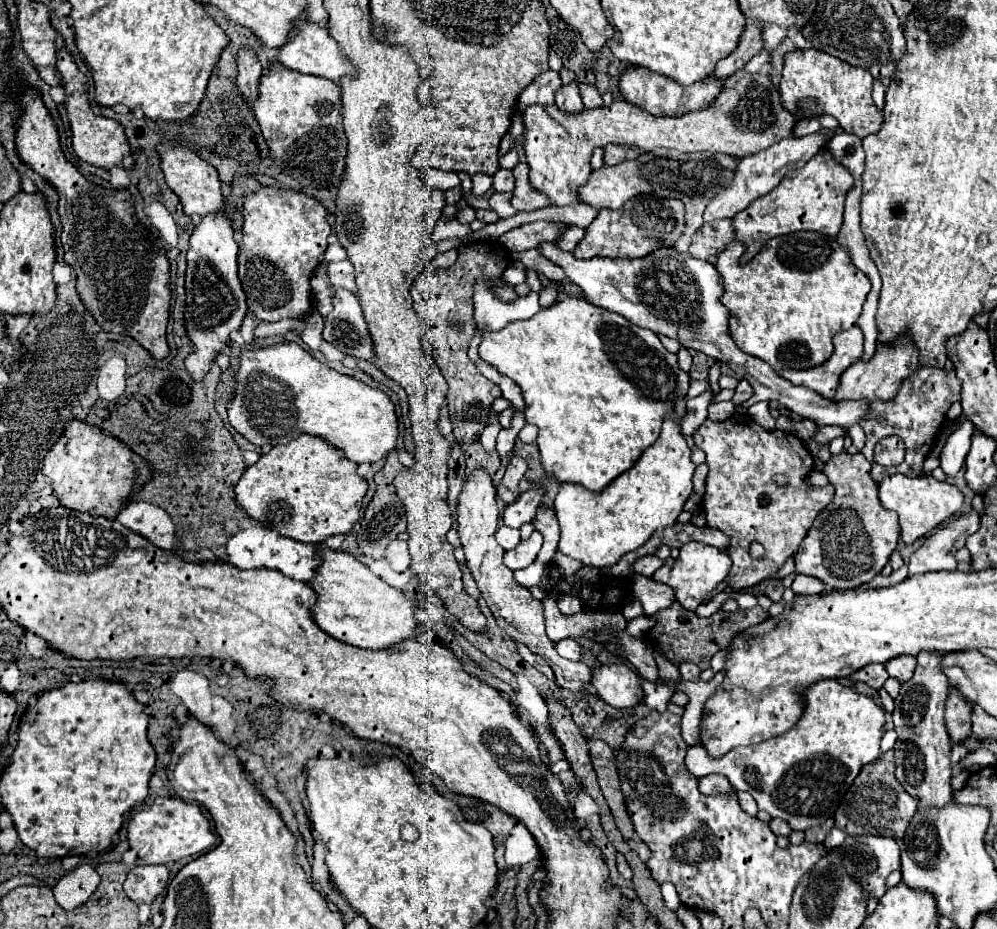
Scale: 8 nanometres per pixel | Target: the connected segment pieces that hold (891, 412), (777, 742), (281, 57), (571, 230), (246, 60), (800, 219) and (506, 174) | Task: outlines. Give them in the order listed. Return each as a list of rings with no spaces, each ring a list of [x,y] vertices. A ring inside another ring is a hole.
[[[919,367],[917,371],[913,371],[913,375],[909,375],[903,381],[901,389],[897,391],[897,395],[891,401],[873,401],[869,405],[871,413],[869,413],[867,421],[863,421],[863,431],[867,435],[863,455],[871,461],[871,465],[873,465],[871,475],[877,483],[895,473],[903,473],[909,477],[921,475],[923,461],[931,451],[935,433],[937,433],[939,425],[943,423],[949,405],[959,401],[959,393],[961,393],[961,381],[955,377],[955,371],[947,373],[937,367]],[[887,435],[897,435],[905,443],[905,461],[901,465],[885,467],[885,465],[879,465],[873,461],[873,447],[877,445],[877,439],[883,439]]]
[[[835,679],[821,680],[812,684],[809,689],[805,689],[803,703],[805,705],[801,719],[787,733],[767,739],[759,745],[731,749],[727,755],[719,759],[711,759],[709,755],[705,755],[705,749],[701,745],[689,747],[685,757],[687,769],[695,777],[705,777],[709,773],[725,775],[737,791],[751,793],[761,811],[767,811],[771,817],[779,817],[787,821],[793,829],[805,831],[809,827],[821,825],[825,819],[833,817],[845,791],[859,775],[861,767],[873,763],[881,755],[879,741],[881,741],[881,729],[885,725],[885,713],[883,707],[877,707],[875,701],[871,701],[861,693],[855,693],[851,687],[843,687]]]
[[[297,19],[293,23],[293,29],[289,33],[289,39],[285,45],[281,45],[281,49],[277,49],[277,61],[281,65],[285,65],[287,69],[295,69],[301,73],[311,73],[311,75],[319,75],[325,79],[333,79],[339,81],[343,75],[355,75],[351,63],[345,61],[345,57],[339,53],[337,43],[331,39],[329,31],[311,23],[309,19]]]
[[[565,225],[559,233],[559,239],[555,241],[555,245],[561,249],[561,251],[573,251],[573,247],[583,239],[585,235],[585,229],[583,227],[577,227],[577,225]]]
[[[241,51],[237,55],[237,69],[239,69],[239,75],[237,75],[237,87],[243,95],[243,99],[253,107],[253,103],[257,101],[257,89],[259,89],[259,81],[261,81],[261,63],[259,59],[255,57],[253,51]]]
[[[829,151],[817,153],[805,167],[791,171],[781,183],[767,195],[755,199],[747,209],[733,217],[733,229],[741,243],[747,247],[747,255],[741,257],[745,265],[759,249],[773,237],[793,231],[819,231],[825,235],[837,235],[843,223],[843,203],[847,191],[853,187],[851,173],[839,165]]]
[[[499,169],[495,173],[495,179],[493,179],[493,189],[495,191],[513,191],[515,187],[515,179],[513,179],[513,171],[511,169]]]

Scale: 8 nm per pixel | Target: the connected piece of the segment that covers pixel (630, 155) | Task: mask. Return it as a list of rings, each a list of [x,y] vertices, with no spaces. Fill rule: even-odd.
[[[607,145],[603,149],[605,165],[617,165],[617,163],[623,163],[623,161],[629,161],[629,159],[637,159],[637,155],[639,155],[639,149],[635,149],[635,147]]]

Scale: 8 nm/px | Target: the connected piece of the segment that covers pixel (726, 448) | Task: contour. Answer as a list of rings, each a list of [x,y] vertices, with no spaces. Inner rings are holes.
[[[733,415],[725,421],[709,421],[693,435],[693,441],[699,449],[705,451],[707,465],[709,465],[709,473],[705,481],[705,497],[703,497],[703,513],[707,517],[707,525],[713,529],[721,529],[731,539],[727,553],[733,561],[733,567],[731,567],[727,581],[731,583],[733,589],[757,585],[765,577],[777,573],[785,565],[785,561],[797,553],[811,523],[815,521],[819,511],[825,509],[829,501],[833,499],[835,487],[833,485],[825,485],[825,487],[807,485],[805,481],[807,473],[813,471],[813,455],[809,453],[807,445],[793,433],[779,431],[779,429],[775,431],[763,429],[751,417]],[[775,475],[785,475],[787,483],[777,485],[773,481]],[[753,541],[759,541],[765,545],[763,559],[753,559],[749,555],[749,545]]]

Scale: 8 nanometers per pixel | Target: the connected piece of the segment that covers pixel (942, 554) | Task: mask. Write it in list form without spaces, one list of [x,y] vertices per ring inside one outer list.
[[[975,511],[963,513],[961,517],[937,527],[927,535],[923,545],[911,555],[909,575],[923,575],[929,571],[953,571],[957,561],[953,553],[965,547],[969,535],[979,529],[979,515]]]

